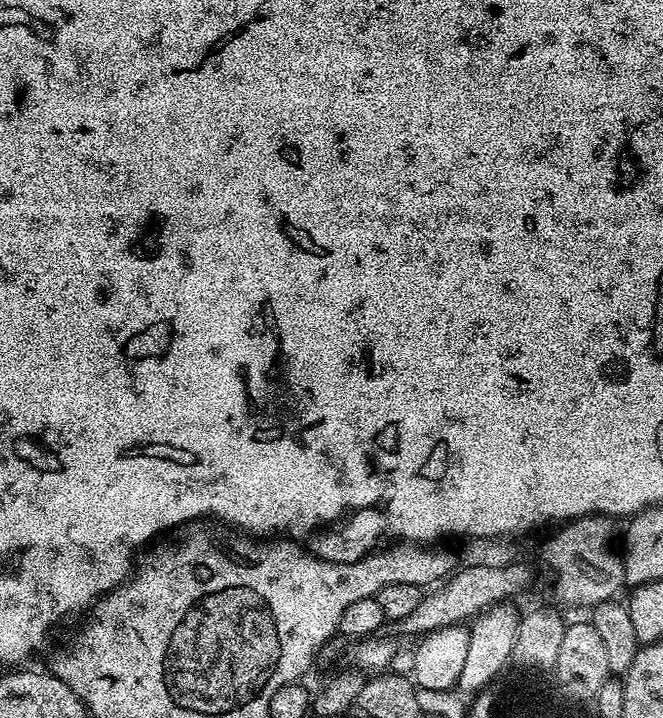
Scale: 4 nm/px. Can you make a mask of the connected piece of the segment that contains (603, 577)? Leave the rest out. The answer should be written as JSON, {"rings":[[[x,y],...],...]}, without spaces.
{"rings":[[[599,514],[582,516],[557,527],[556,532],[544,544],[540,556],[552,571],[556,583],[556,596],[564,604],[581,604],[591,610],[598,604],[619,597],[620,588],[625,587],[624,557],[612,549],[612,528],[607,519]]]}

